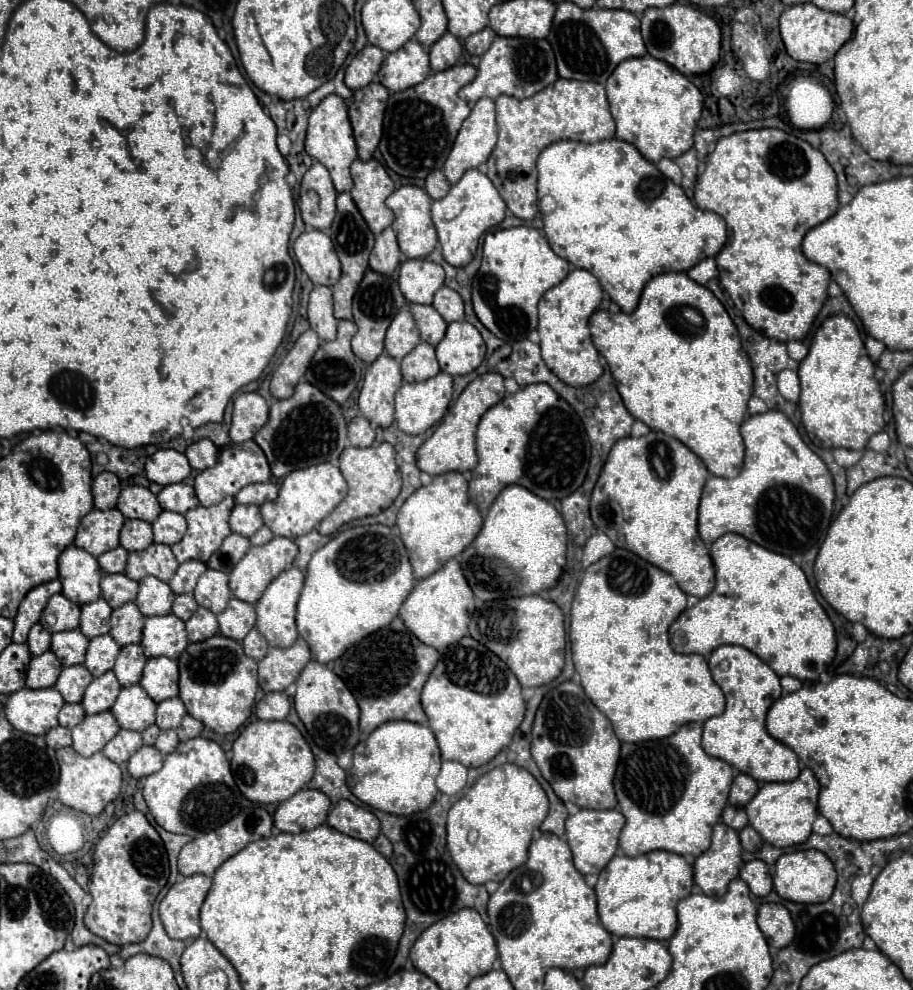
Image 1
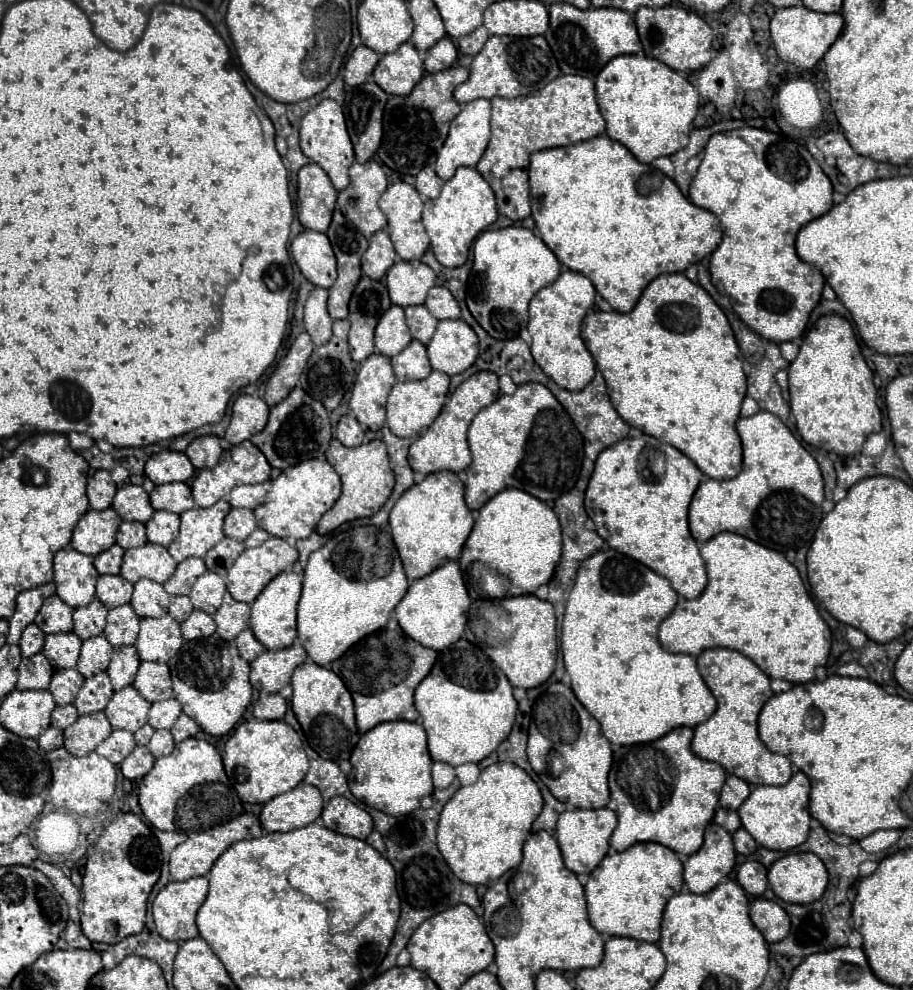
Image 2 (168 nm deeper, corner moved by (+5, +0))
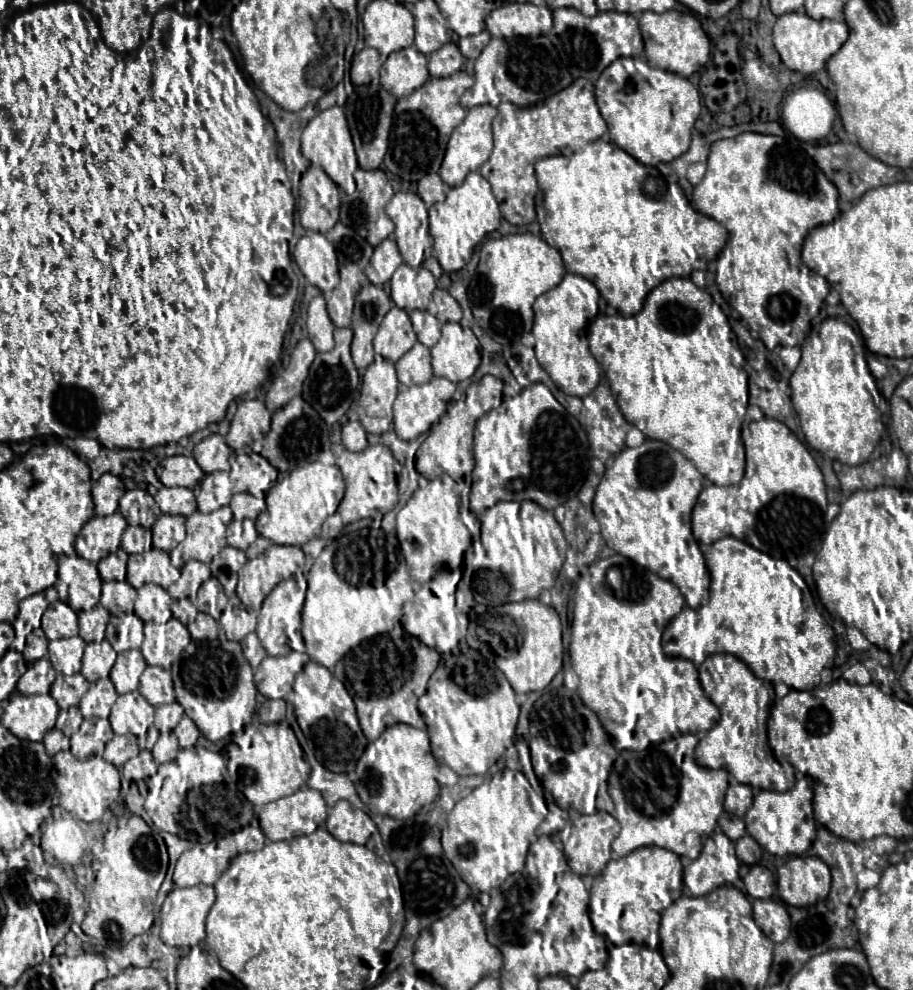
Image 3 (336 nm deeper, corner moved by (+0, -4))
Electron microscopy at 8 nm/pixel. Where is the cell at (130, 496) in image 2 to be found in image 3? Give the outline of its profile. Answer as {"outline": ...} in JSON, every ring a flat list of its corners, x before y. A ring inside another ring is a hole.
{"outline":[[142,489,126,491,120,499,120,513,128,521,128,525,140,525,140,527,152,527,154,521,162,515,156,507,152,495]]}

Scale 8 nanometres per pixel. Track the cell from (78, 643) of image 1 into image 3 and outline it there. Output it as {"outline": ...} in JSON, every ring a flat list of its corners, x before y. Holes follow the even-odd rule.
{"outline":[[80,637,70,639,56,639,48,645,48,659,52,667,62,675,74,675,80,671,84,641]]}

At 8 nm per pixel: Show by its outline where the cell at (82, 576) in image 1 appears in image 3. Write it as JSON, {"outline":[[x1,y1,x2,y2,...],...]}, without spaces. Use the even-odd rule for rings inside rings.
{"outline":[[58,557,58,581,56,591,62,601,62,593,66,593,66,603,78,611,90,611,100,601,100,585,102,579,94,563,82,557]]}

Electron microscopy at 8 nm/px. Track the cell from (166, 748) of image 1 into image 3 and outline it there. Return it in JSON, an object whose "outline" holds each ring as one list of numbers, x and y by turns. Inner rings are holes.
{"outline":[[162,733,156,741,156,745,152,747,152,755,158,765,174,761,178,751,180,751,180,747,178,747,178,739,174,733]]}

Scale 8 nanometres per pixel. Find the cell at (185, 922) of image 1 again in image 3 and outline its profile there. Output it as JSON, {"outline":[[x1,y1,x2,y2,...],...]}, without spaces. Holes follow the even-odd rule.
{"outline":[[196,885,196,887,174,887,160,911,160,921,162,921,162,931,160,937,166,945,170,947,194,947,198,945,206,933,204,933,204,921,206,915,210,911,210,907,214,905,214,887,212,885]]}

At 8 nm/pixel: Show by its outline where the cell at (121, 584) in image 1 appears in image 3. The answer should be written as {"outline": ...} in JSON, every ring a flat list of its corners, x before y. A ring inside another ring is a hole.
{"outline":[[106,581,102,583,102,597,100,605,108,609,112,615,130,613,134,609,136,589,126,581]]}

